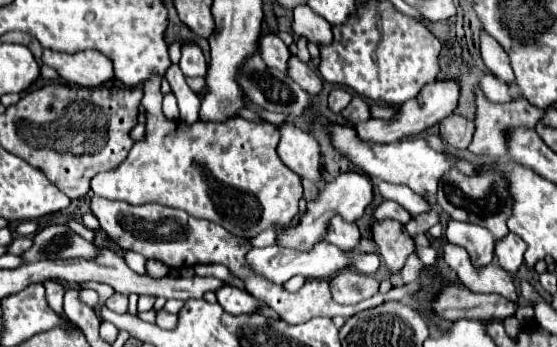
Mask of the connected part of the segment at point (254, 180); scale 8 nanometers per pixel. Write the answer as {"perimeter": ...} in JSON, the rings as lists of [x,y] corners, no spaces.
{"perimeter":[[[149,76],[149,80],[143,84],[143,90],[145,90],[145,96],[141,100],[143,108],[147,110],[147,136],[143,142],[135,142],[127,160],[117,168],[117,170],[109,170],[109,172],[101,172],[97,174],[93,180],[91,180],[91,190],[95,196],[101,196],[101,198],[109,198],[109,200],[123,200],[127,204],[133,204],[133,206],[141,206],[141,204],[149,204],[149,202],[155,202],[155,204],[163,204],[163,206],[169,206],[169,208],[179,208],[179,210],[185,210],[189,212],[189,216],[193,218],[205,218],[205,220],[211,220],[219,226],[223,226],[227,232],[231,232],[233,236],[241,236],[241,238],[253,238],[257,236],[259,232],[271,228],[271,226],[283,226],[287,222],[293,220],[293,216],[299,214],[299,200],[303,196],[303,188],[301,188],[301,178],[291,172],[283,162],[281,158],[277,156],[277,144],[279,144],[279,128],[273,126],[273,124],[255,124],[255,122],[249,122],[245,118],[231,118],[227,122],[203,122],[203,120],[197,120],[195,124],[183,124],[181,120],[167,120],[161,112],[161,92],[159,92],[159,84],[161,84],[161,76]]]}

